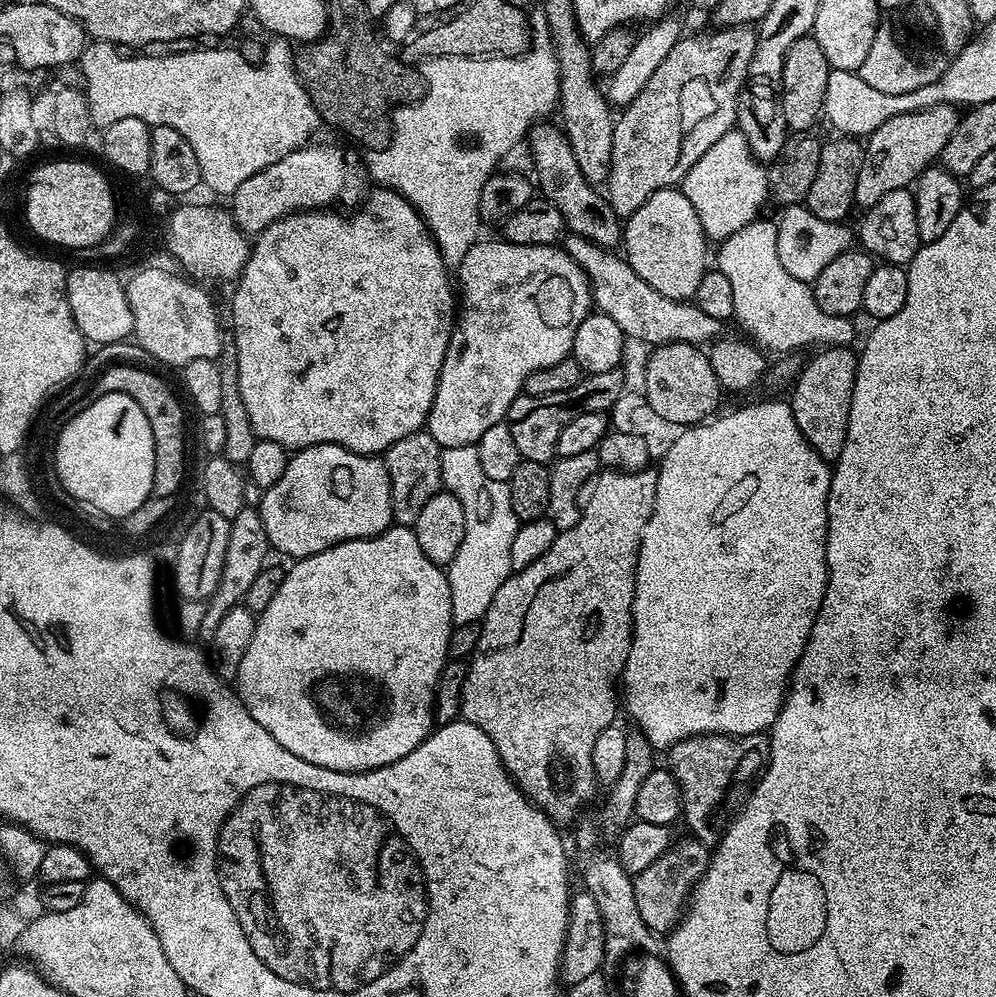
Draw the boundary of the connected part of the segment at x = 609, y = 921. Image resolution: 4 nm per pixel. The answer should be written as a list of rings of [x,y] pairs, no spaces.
[[[596,852],[590,855],[584,866],[582,878],[583,889],[594,898],[599,913],[602,914],[604,954],[607,961],[612,962],[616,956],[617,959],[623,960],[631,952],[654,948],[654,933],[643,922],[634,899],[632,877],[613,853]]]

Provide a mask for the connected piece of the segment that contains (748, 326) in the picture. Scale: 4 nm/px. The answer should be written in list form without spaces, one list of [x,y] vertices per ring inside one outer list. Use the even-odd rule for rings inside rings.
[[[775,219],[751,220],[719,245],[715,267],[726,274],[734,290],[735,319],[749,332],[747,335],[769,353],[788,354],[807,344],[816,346],[848,346],[856,328],[851,319],[831,316],[818,306],[811,287],[785,271],[778,258],[778,230]],[[769,348],[769,349],[768,349]]]

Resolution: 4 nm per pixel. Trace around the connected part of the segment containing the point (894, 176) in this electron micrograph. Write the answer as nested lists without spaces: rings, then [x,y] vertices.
[[[951,104],[930,106],[914,113],[898,114],[866,137],[863,145],[861,169],[858,171],[855,207],[867,210],[890,190],[902,190],[915,185],[927,168],[937,163],[946,142],[960,125],[961,113]]]

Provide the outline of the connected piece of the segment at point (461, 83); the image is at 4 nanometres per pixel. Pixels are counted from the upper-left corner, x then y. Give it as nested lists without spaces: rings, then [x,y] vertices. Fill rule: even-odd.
[[[536,10],[530,16],[530,47],[528,51],[522,52],[518,56],[489,56],[487,58],[477,58],[474,56],[434,56],[425,59],[421,64],[424,65],[419,65],[418,71],[422,77],[424,86],[423,96],[418,100],[412,101],[410,104],[401,104],[399,108],[393,111],[390,117],[390,139],[388,144],[386,147],[373,151],[369,155],[372,157],[368,160],[368,168],[366,164],[366,172],[369,177],[372,175],[377,180],[375,183],[379,187],[388,188],[391,192],[398,193],[402,198],[406,198],[406,202],[410,202],[410,206],[414,206],[417,214],[424,219],[424,225],[428,227],[428,233],[434,238],[434,242],[438,246],[445,264],[458,266],[462,262],[462,257],[448,256],[448,248],[452,248],[452,252],[460,252],[460,248],[470,250],[470,246],[474,246],[481,239],[480,199],[482,198],[482,186],[486,186],[486,182],[492,177],[492,173],[501,167],[500,159],[519,140],[521,143],[527,137],[532,125],[537,123],[541,118],[551,117],[548,115],[551,112],[553,115],[554,109],[557,107],[560,98],[558,58],[556,57],[556,50],[552,46],[552,37],[548,34],[548,23],[543,11]],[[440,236],[444,236],[444,240],[448,240],[448,236],[452,236],[452,240],[456,240],[456,236],[460,236],[460,244],[444,244],[444,240],[440,240]]]

